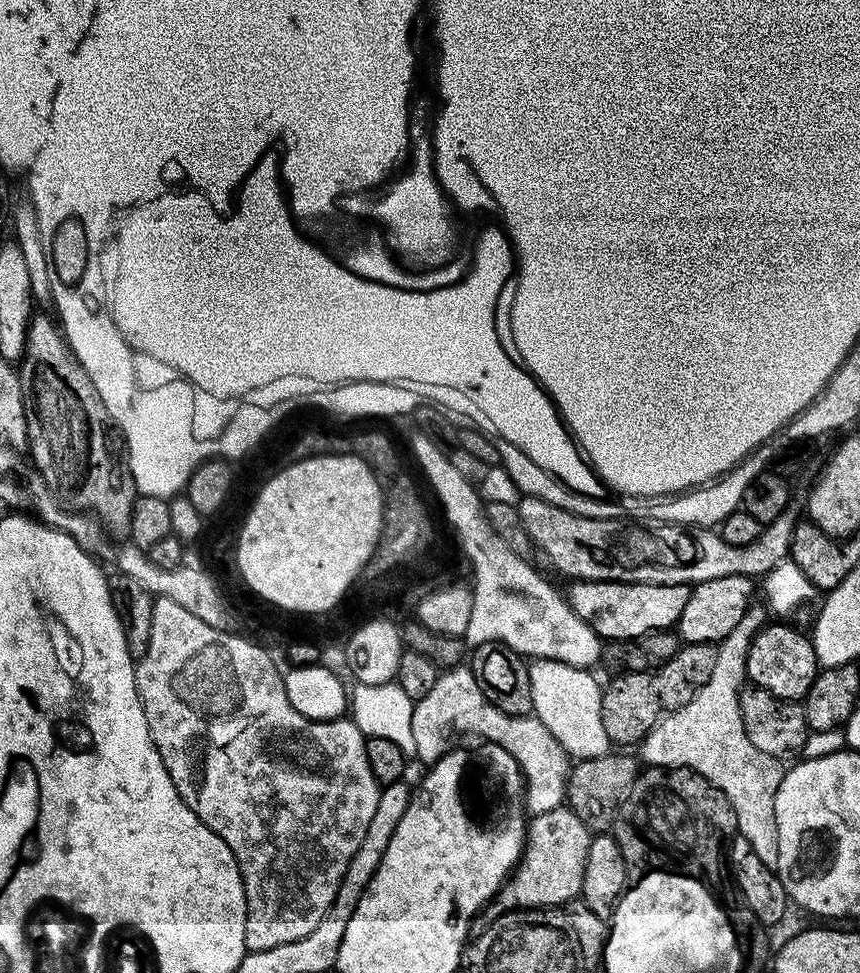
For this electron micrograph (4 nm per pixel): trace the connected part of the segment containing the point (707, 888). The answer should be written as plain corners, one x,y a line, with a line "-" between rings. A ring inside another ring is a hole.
652,766
644,771
637,775
616,815
614,835
624,861
633,873
640,876
650,874
654,868
663,870
671,866
675,872
682,874
684,880
688,878
700,882
708,900
720,900
722,910
726,910
729,916
736,918
738,910
738,918
744,922
742,936
753,934
752,938
742,938
742,942
752,942
752,950
759,949
764,944
760,919
748,911
747,904
730,887
726,875
725,844
729,839
728,832
737,831
736,815
726,794
702,778
702,774
689,768

